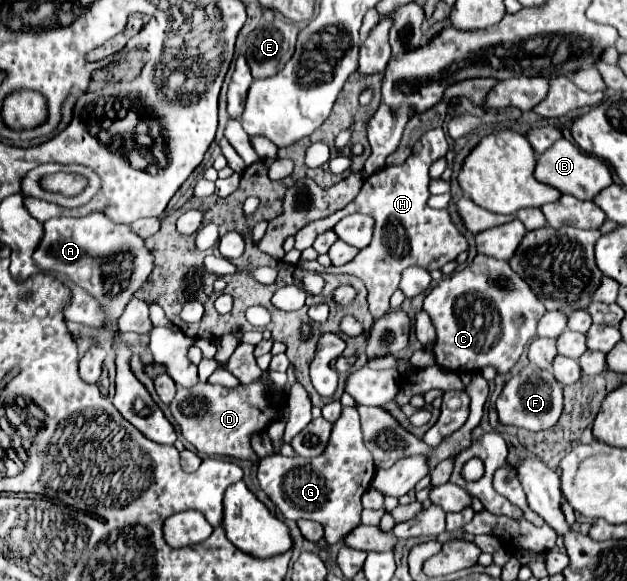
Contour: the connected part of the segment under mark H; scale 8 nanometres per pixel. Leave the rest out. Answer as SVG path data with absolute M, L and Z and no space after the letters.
M434 129L434 131L424 133L418 139L418 143L414 145L412 155L402 165L384 167L384 169L372 173L364 181L358 197L350 205L346 205L344 209L340 209L338 213L334 213L326 219L313 221L300 229L295 235L294 248L303 251L312 246L320 233L334 228L336 223L346 215L364 213L364 215L374 217L374 221L376 221L376 231L374 231L372 243L366 249L358 251L358 255L352 261L348 261L346 265L340 267L323 267L317 260L313 260L309 261L308 270L321 274L354 275L354 277L362 279L366 289L368 289L370 313L378 319L388 311L390 295L398 289L400 273L404 269L418 265L418 267L424 267L426 271L434 271L434 269L440 269L442 265L454 261L462 251L466 251L468 243L466 243L464 235L450 221L448 211L436 211L436 209L430 209L426 205L426 201L430 197L430 193L428 193L428 181L430 181L428 169L436 159L444 157L446 151L448 151L448 143L446 143L442 129Z

